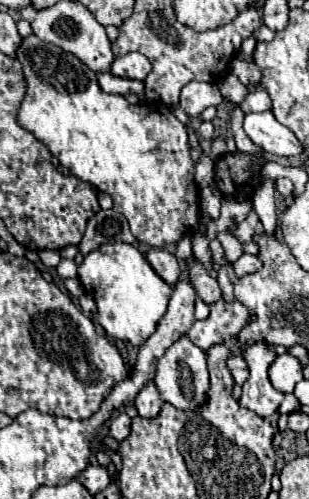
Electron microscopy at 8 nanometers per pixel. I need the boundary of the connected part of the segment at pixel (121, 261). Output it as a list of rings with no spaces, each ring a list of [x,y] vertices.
[[[105,243],[91,251],[79,265],[79,281],[97,305],[95,319],[105,333],[135,347],[143,345],[153,335],[173,293],[173,289],[153,271],[143,253],[129,243]]]

